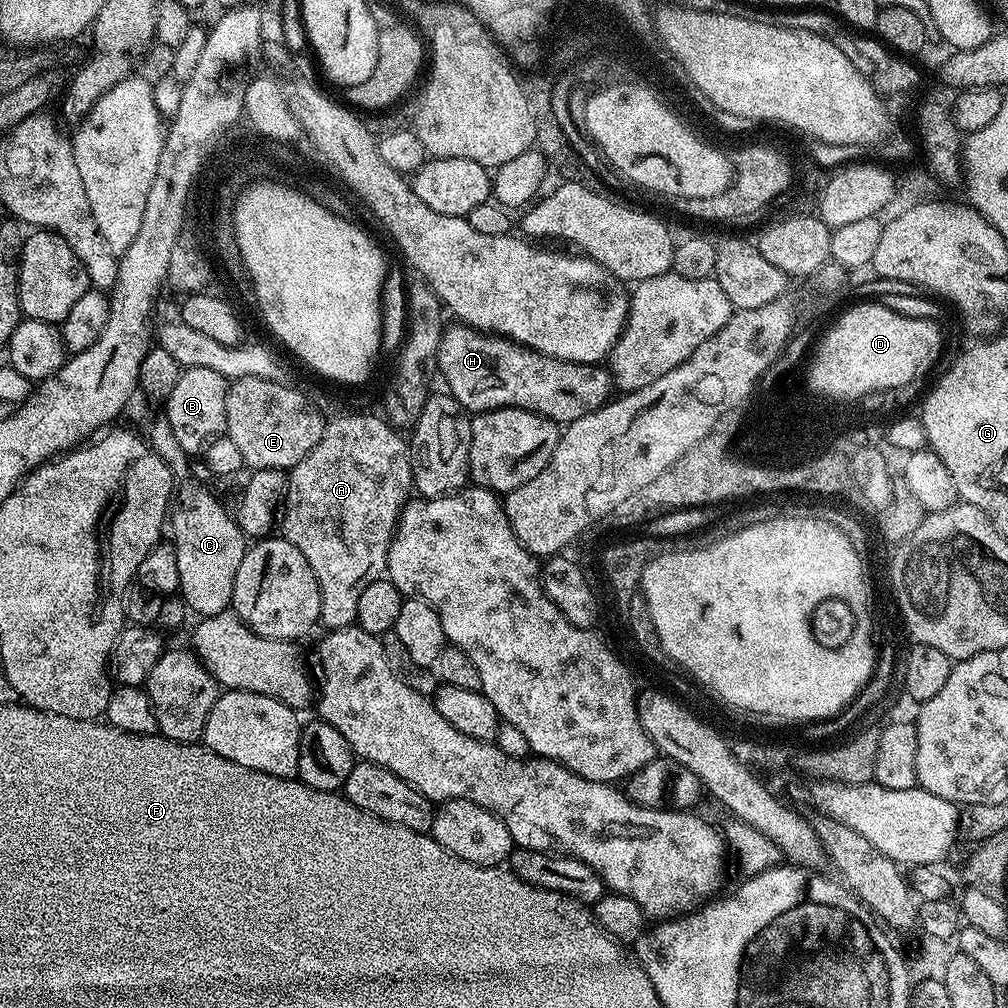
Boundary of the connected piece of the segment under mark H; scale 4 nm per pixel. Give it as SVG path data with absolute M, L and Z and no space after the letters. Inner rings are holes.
M456 322L453 328L452 325L445 327L444 337L440 340L440 349L436 352L435 363L438 365L438 372L440 368L445 382L448 383L447 391L472 414L491 412L493 408L524 408L527 412L536 412L546 420L553 420L558 426L567 426L586 414L596 412L603 404L609 403L614 392L612 375L605 367L594 364L572 364L569 360L543 356L525 344L481 332L479 328L469 327L463 322Z

